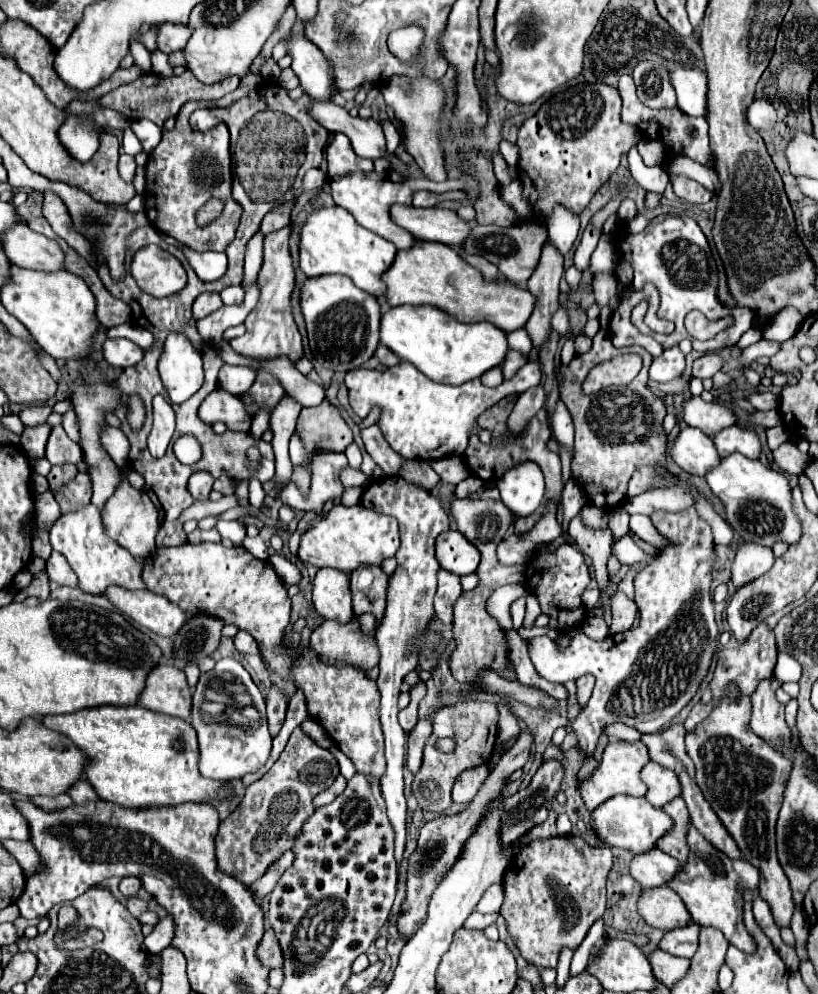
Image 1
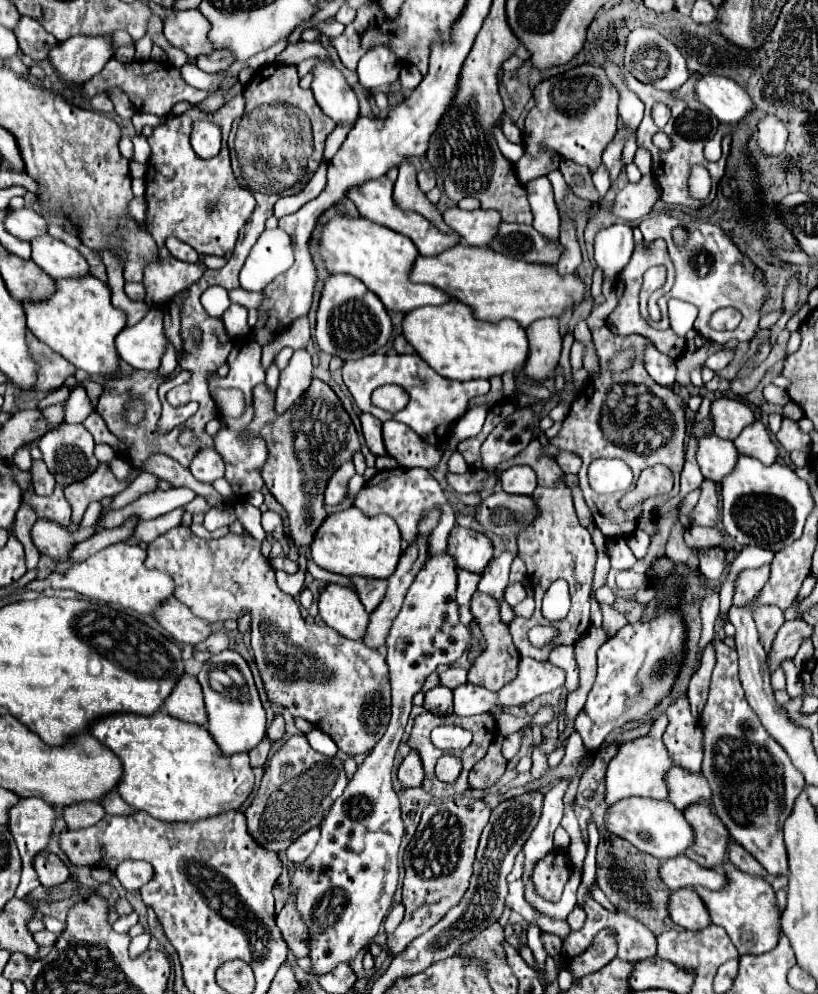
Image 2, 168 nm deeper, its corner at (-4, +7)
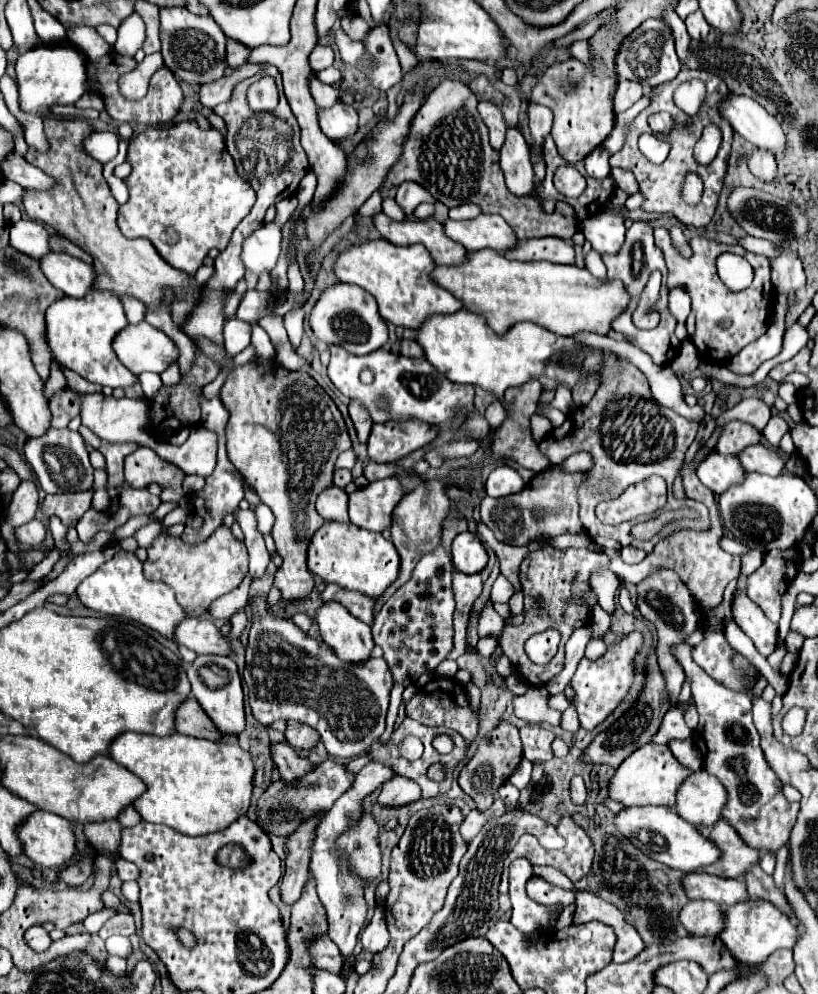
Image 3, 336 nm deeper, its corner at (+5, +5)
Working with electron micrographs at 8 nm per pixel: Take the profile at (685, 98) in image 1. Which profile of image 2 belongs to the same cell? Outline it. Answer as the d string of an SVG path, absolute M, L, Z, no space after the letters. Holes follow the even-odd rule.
M711 72L697 74L695 100L707 106L719 118L719 122L727 124L743 120L747 110L753 108L753 100L739 84Z

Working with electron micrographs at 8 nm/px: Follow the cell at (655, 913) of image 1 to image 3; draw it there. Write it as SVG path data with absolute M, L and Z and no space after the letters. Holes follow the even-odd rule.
M690 900L680 912L680 922L694 936L718 936L724 930L724 910L716 902Z

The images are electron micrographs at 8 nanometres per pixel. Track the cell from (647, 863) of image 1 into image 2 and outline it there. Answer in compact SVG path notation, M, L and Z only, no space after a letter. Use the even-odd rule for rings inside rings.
M675 856L661 862L659 878L671 890L687 886L705 886L709 890L719 890L725 884L725 874L721 870L703 868L687 856Z

